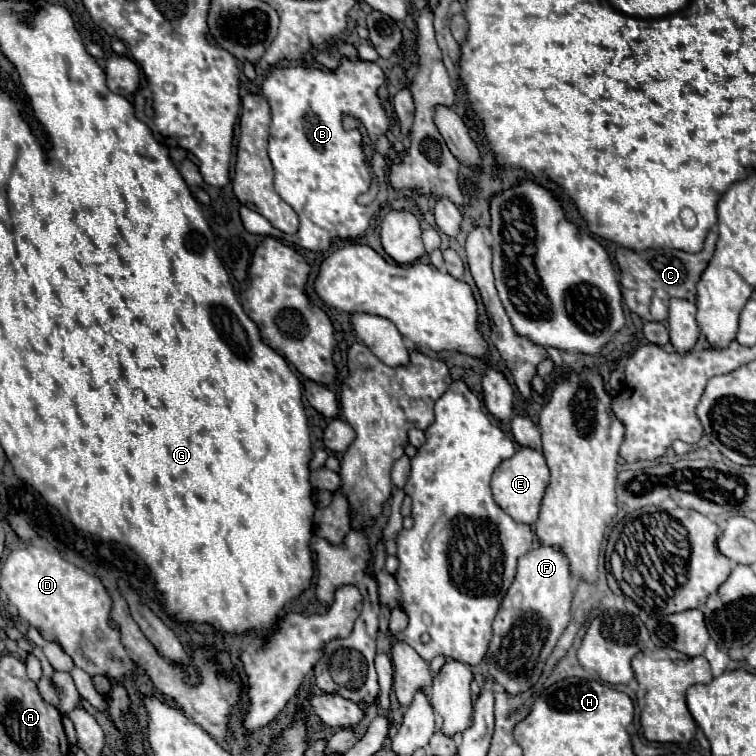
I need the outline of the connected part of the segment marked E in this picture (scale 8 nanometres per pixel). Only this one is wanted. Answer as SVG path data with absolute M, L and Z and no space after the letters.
M521 446L511 458L507 458L499 464L499 468L495 470L493 480L491 480L491 490L493 490L495 502L513 520L533 524L539 516L539 506L541 506L541 498L545 494L547 484L549 484L549 468L547 468L545 456L535 448Z

